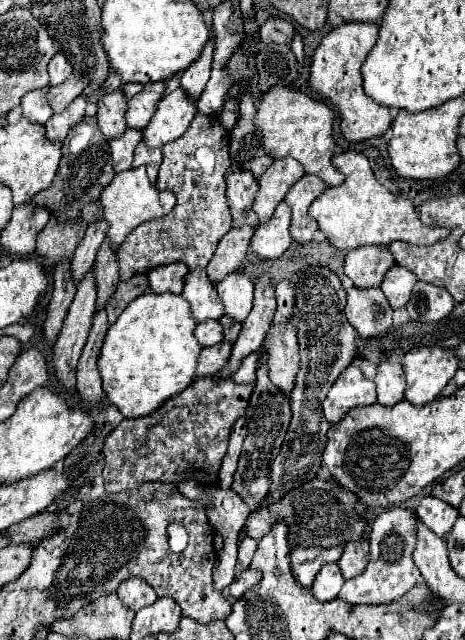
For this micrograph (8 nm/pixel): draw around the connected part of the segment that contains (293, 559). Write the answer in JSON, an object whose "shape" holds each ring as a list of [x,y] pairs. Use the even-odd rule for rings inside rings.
{"shape":[[[346,542],[332,546],[332,548],[294,548],[290,554],[290,566],[294,572],[294,578],[304,586],[310,588],[320,568],[328,562],[338,562],[338,558],[344,552]]]}

